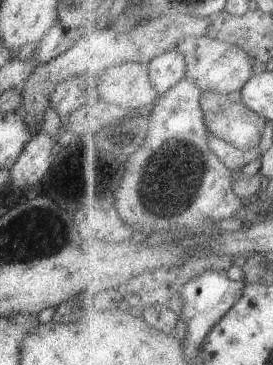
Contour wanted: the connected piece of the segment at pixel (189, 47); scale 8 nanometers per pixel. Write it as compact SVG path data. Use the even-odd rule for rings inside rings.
M208 35L188 36L181 41L178 50L185 54L188 63L188 78L195 81L204 91L211 93L228 93L243 91L244 87L255 75L256 61L251 54L240 45L221 41Z

